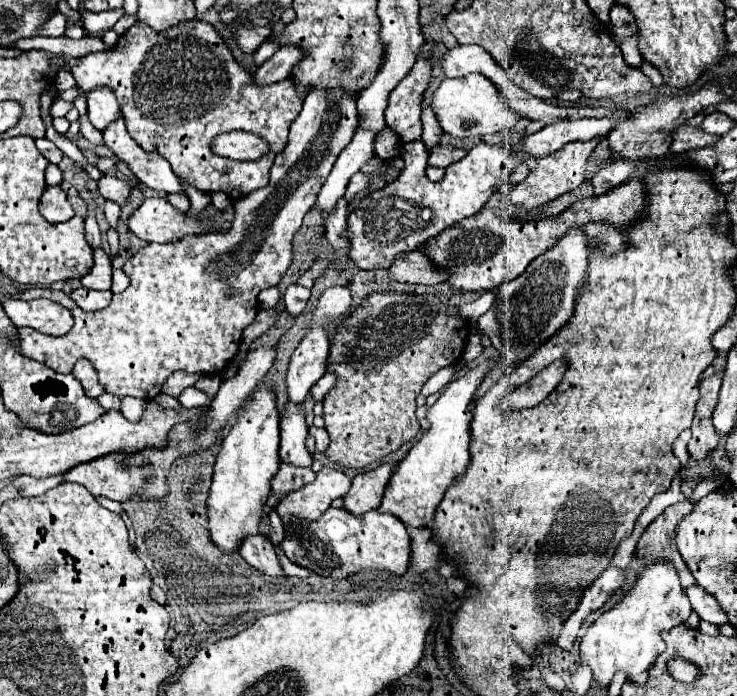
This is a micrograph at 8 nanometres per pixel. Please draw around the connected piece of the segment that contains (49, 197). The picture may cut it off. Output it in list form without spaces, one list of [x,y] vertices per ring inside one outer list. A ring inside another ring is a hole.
[[[48,186],[44,190],[44,194],[40,198],[40,214],[52,224],[66,222],[74,216],[74,210],[66,200],[66,192],[60,186],[54,186],[54,188]]]

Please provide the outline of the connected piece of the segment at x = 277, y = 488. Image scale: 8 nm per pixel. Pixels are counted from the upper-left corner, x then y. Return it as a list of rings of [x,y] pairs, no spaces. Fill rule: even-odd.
[[[282,464],[278,474],[272,478],[272,492],[270,498],[266,500],[266,512],[270,512],[284,494],[312,482],[316,478],[316,472],[312,470],[312,466],[300,468],[300,466],[292,466],[292,464]]]

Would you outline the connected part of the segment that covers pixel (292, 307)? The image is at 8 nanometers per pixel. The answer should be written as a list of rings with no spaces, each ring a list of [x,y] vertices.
[[[290,284],[284,292],[284,304],[290,316],[298,316],[310,298],[310,290],[300,284]]]

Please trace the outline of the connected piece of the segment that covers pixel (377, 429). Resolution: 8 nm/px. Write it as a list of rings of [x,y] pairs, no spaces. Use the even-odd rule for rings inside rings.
[[[378,292],[366,296],[364,302],[336,328],[336,334],[332,334],[330,340],[328,372],[336,372],[338,382],[324,398],[324,420],[332,440],[326,456],[348,468],[364,468],[416,438],[420,432],[420,424],[414,416],[416,398],[430,376],[462,358],[468,332],[470,326],[462,326],[454,306],[448,306],[446,310],[446,304],[436,294]]]

